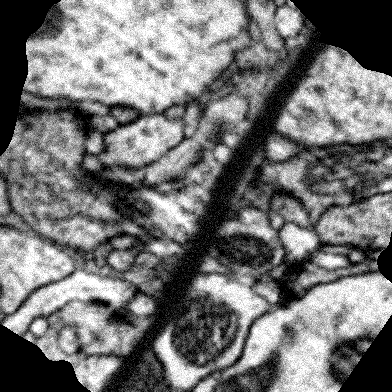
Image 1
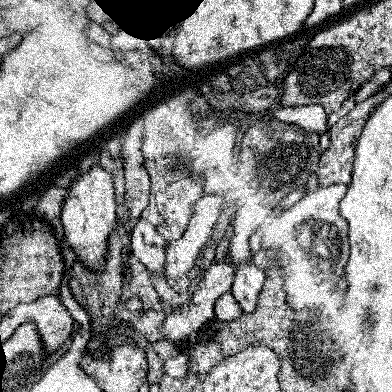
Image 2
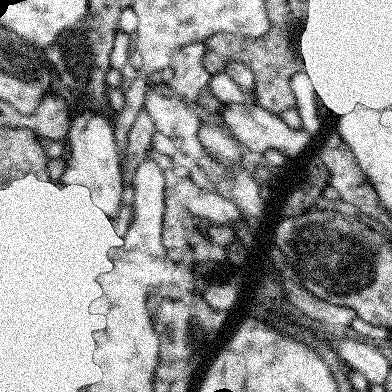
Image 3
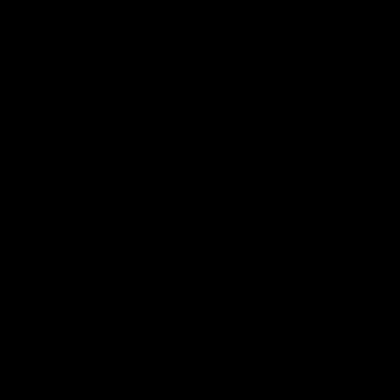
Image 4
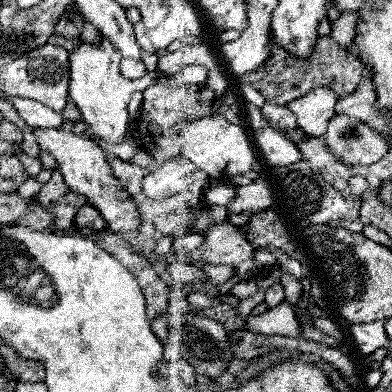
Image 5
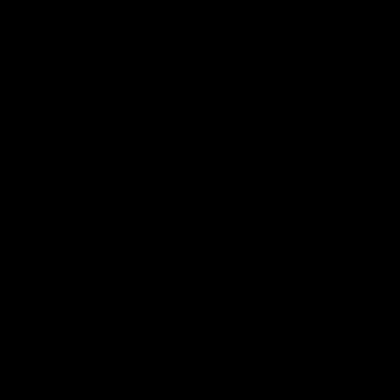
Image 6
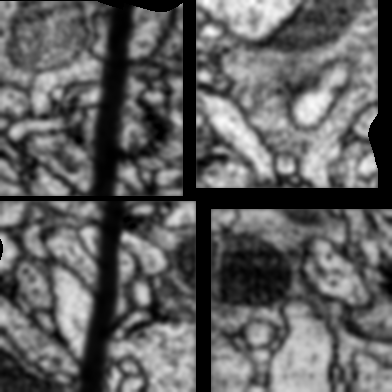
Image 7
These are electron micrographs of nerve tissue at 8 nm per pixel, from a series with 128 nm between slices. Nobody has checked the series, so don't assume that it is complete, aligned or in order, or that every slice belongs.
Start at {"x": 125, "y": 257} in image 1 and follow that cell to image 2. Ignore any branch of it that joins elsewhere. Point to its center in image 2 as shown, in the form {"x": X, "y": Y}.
{"x": 144, "y": 241}

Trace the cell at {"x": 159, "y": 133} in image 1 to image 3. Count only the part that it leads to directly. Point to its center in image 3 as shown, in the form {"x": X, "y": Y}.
{"x": 92, "y": 178}

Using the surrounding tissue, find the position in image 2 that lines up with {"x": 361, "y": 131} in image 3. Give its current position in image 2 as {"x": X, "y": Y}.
{"x": 376, "y": 191}

